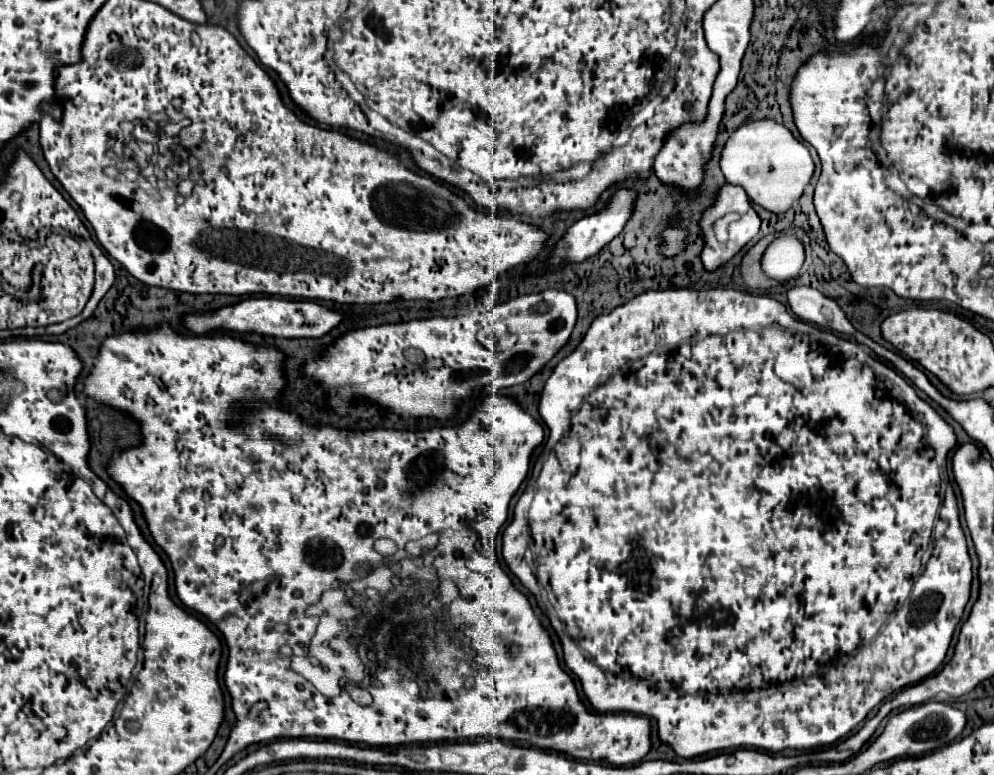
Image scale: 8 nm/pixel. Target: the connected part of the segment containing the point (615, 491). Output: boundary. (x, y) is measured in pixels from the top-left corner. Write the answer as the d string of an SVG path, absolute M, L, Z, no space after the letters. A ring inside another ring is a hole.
M723 287L703 289L703 291L697 291L697 289L645 291L637 297L633 297L631 301L627 301L625 305L613 309L611 313L599 315L591 323L591 327L585 333L585 337L581 339L579 347L569 357L565 357L561 363L557 363L551 377L547 379L543 393L541 393L541 401L539 401L539 415L541 415L543 423L549 427L549 439L547 439L547 443L543 444L543 451L541 451L543 467L541 460L534 464L532 468L532 478L535 479L533 488L527 489L521 495L519 503L515 505L513 521L503 531L503 559L505 559L507 567L511 569L511 573L517 575L519 581L539 599L539 607L551 619L551 625L561 641L565 665L579 677L585 697L597 711L601 711L601 713L629 711L629 713L653 719L657 723L659 739L663 743L669 743L673 747L673 751L685 759L723 751L723 749L737 749L737 747L757 747L757 749L765 749L765 751L773 751L773 753L787 749L787 747L789 749L819 749L819 747L825 747L825 745L831 745L831 743L843 739L853 727L857 727L867 717L867 713L875 705L879 705L883 699L891 697L901 687L923 681L927 675L931 675L943 663L947 649L951 645L953 631L955 631L957 623L961 621L963 609L969 601L971 579L973 579L971 559L967 553L967 541L965 541L963 529L959 525L957 499L955 499L949 476L945 472L947 471L947 455L957 444L956 435L953 428L941 419L939 413L915 393L914 387L905 381L903 375L899 375L885 363L873 359L863 347L859 347L859 343L841 339L829 331L821 331L815 325L799 321L785 309L783 303L753 292L723 289ZM737 329L741 329L741 333L739 335L731 333L731 339L729 339L729 331L737 331ZM599 387L601 387L601 395L605 397L605 405L601 405L601 407L597 405ZM543 591L547 593L547 599L541 597Z

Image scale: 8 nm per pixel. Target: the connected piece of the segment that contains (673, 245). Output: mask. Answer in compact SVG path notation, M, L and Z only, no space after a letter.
M667 227L663 231L663 255L677 255L685 249L687 231L683 227Z

